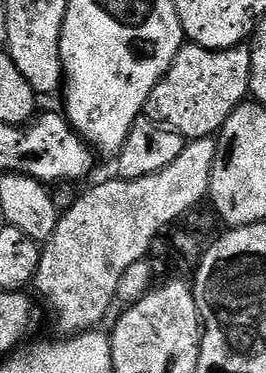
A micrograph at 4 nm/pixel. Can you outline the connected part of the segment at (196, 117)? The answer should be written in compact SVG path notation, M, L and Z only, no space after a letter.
M183 44L178 55L168 68L166 75L152 88L146 101L145 117L151 118L170 130L175 130L181 138L193 140L217 135L222 125L232 116L232 112L241 102L247 101L250 94L250 47L243 44L231 50L209 50L203 46Z

